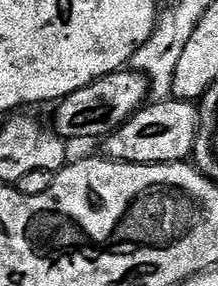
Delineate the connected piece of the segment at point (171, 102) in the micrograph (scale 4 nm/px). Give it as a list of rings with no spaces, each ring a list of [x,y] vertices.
[[[170,97],[150,102],[140,111],[136,111],[118,131],[104,136],[104,158],[113,159],[116,163],[139,165],[186,162],[193,153],[198,114],[198,104],[193,101]]]

